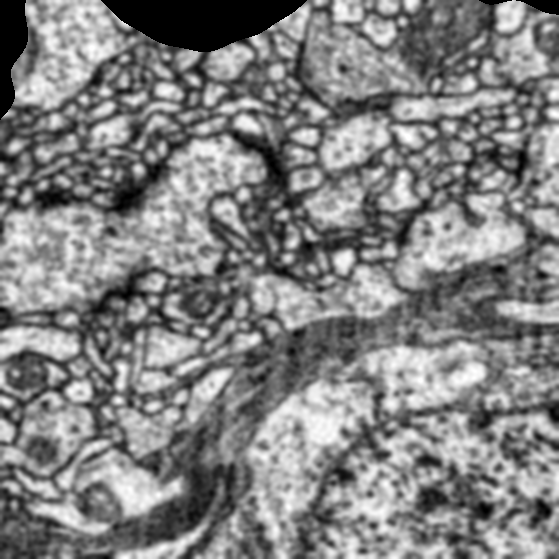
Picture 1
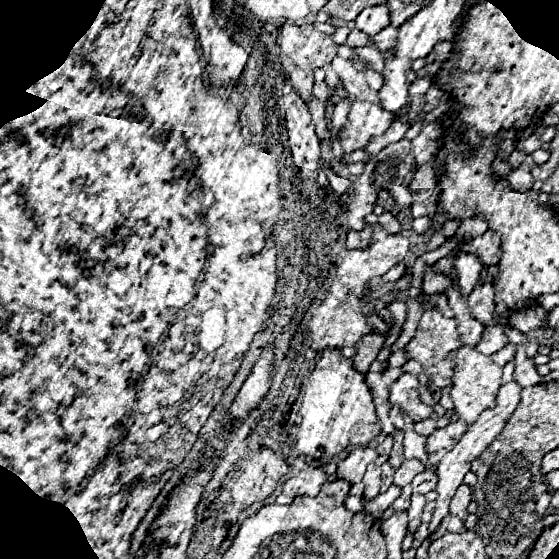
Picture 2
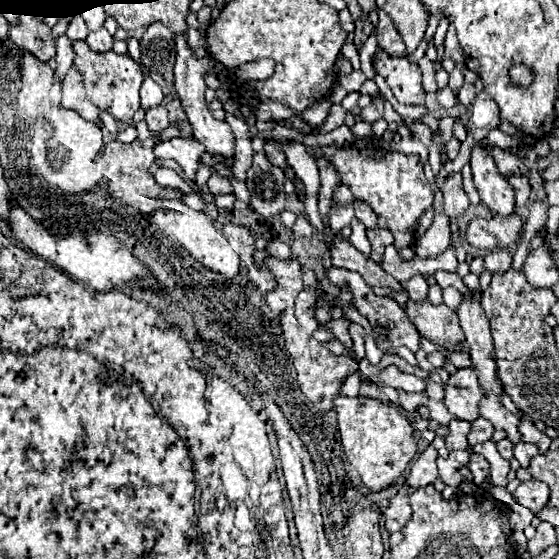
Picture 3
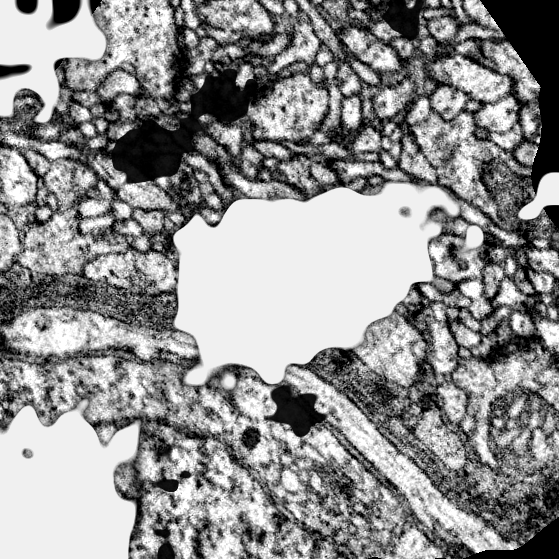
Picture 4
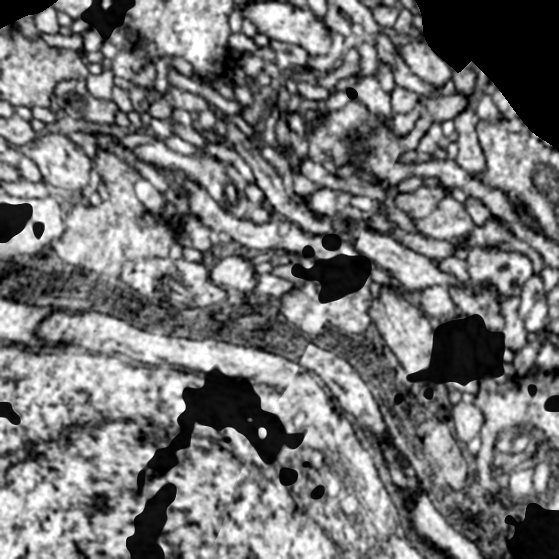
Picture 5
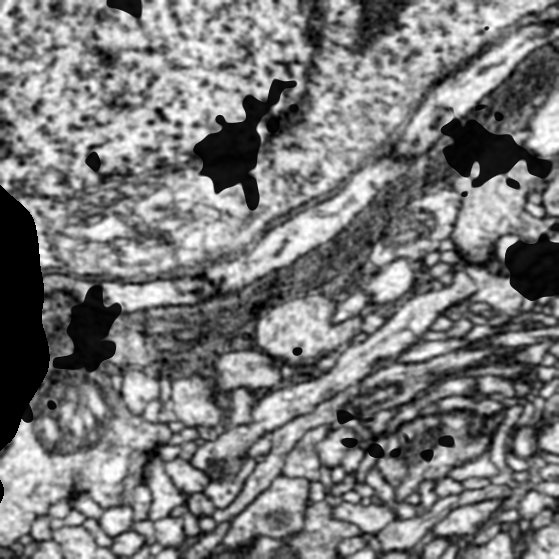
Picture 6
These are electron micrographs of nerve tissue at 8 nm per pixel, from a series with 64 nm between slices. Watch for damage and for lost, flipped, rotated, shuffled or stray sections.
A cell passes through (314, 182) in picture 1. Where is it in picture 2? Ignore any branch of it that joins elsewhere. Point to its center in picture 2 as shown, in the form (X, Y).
(469, 329)

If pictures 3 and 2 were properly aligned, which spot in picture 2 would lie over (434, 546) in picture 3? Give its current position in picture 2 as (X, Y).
(310, 533)

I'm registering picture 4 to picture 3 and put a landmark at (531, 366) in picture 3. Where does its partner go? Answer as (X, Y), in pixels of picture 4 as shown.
(493, 187)

